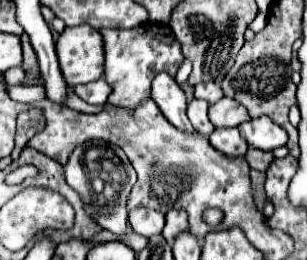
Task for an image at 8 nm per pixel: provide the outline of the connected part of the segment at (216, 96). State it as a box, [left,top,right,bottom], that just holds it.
[195,83,223,103]

